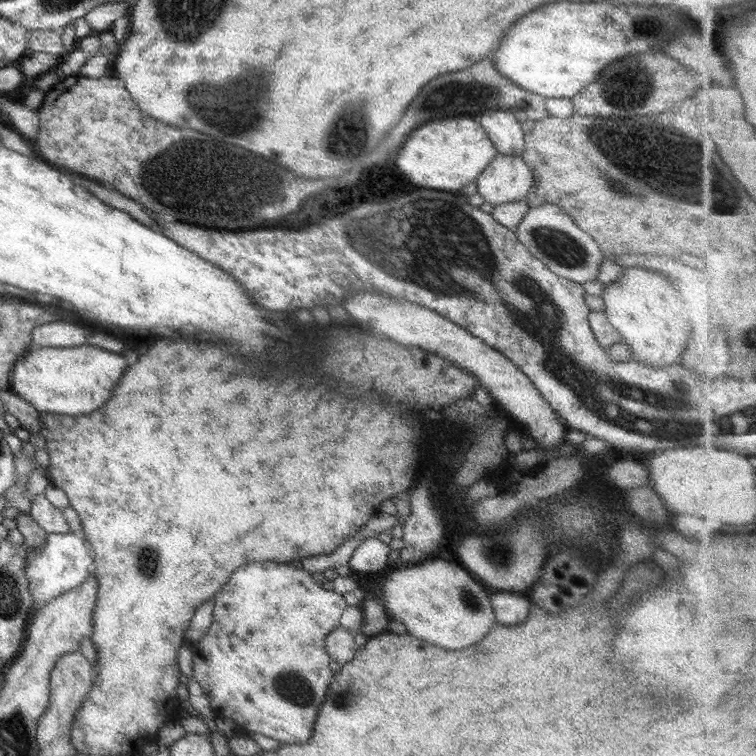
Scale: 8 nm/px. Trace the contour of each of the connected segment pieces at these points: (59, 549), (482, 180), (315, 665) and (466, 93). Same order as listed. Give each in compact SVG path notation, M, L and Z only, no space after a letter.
M50 533L46 544L39 549L27 548L25 556L25 573L29 582L29 591L33 598L33 612L42 608L61 594L80 586L93 575L90 572L93 560L93 548L81 533Z
M498 153L475 180L477 193L493 206L526 200L534 184L532 169L520 156Z
M248 564L240 570L236 570L230 578L230 582L224 586L222 592L216 594L214 600L213 621L209 632L196 643L190 643L194 650L193 659L193 676L202 685L203 693L208 697L213 711L220 717L234 722L242 730L245 736L254 734L263 734L268 738L274 738L281 744L306 743L311 740L315 720L322 703L326 700L330 683L333 681L335 674L331 670L330 655L327 653L326 637L341 626L341 616L347 607L346 601L341 594L336 591L326 590L322 585L316 583L309 572L298 567L280 564Z
M486 60L466 70L444 74L430 80L416 96L416 100L408 106L406 114L400 120L400 128L404 126L404 130L416 130L416 126L426 124L428 120L442 120L442 118L457 119L464 116L477 118L476 114L483 114L488 110L523 110L530 95L532 94L528 94L521 86L502 76L502 73L498 74L494 64L488 64Z

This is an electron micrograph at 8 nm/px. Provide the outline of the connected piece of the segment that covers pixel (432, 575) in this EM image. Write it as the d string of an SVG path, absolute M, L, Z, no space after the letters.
M426 559L411 566L395 565L386 568L383 585L377 592L390 620L398 620L406 627L407 634L425 640L430 644L442 646L446 650L462 650L480 642L497 625L493 606L483 585L460 564L444 559Z

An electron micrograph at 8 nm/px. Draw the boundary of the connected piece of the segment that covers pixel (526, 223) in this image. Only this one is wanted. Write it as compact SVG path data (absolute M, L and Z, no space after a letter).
M543 204L530 207L522 222L514 230L517 239L529 250L529 254L542 261L554 274L559 277L580 283L597 278L600 261L606 258L596 241L573 223L572 217L566 214L557 204Z

